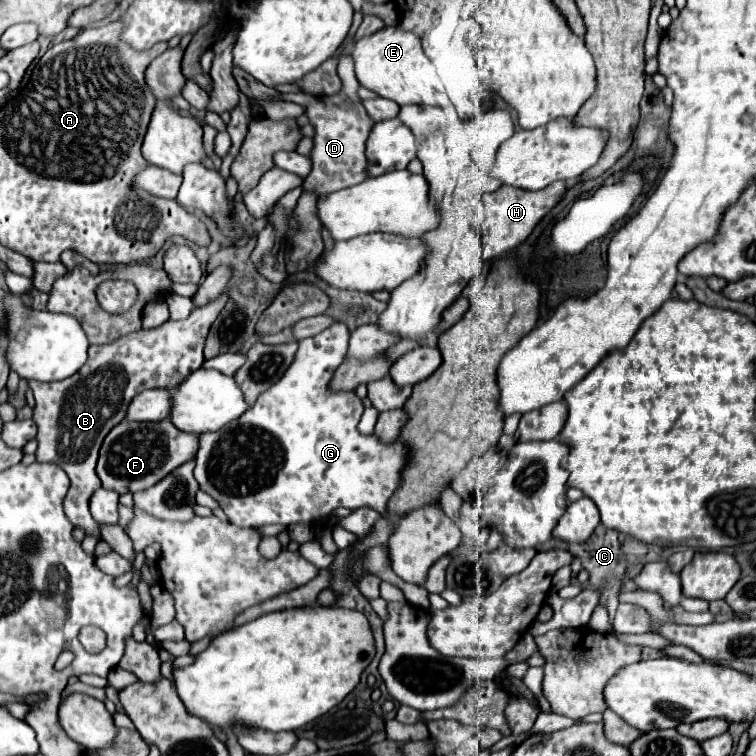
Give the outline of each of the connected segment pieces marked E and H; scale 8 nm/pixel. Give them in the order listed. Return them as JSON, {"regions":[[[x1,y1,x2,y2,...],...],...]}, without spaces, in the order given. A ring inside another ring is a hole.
{"regions":[[[386,26,372,36,360,38,352,48,352,60,356,66,356,78,360,86,376,92,382,98,394,100,400,106,406,104,430,104,446,106,448,94,438,78,438,70,424,54,420,36,406,32,398,26]],[[558,180,556,184,550,184,548,188,540,190,540,192,528,192,528,190,520,190,520,188,512,188,512,186,500,186,496,192,492,194,484,194,482,202,484,202,484,222,482,222,482,246,484,246,484,260,496,258,512,248,516,248,518,244,522,244,532,230,536,228,536,224,566,196,568,186,566,182]]]}

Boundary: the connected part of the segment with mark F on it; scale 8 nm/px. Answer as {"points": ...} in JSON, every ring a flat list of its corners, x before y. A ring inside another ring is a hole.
{"points":[[122,420,110,430,100,448,100,458,96,464,96,474,102,480,102,488,114,490,118,494,140,492,158,484,164,476,176,470,180,464,194,460,200,448,200,438,190,432,180,432,170,420,162,422,132,422]]}

